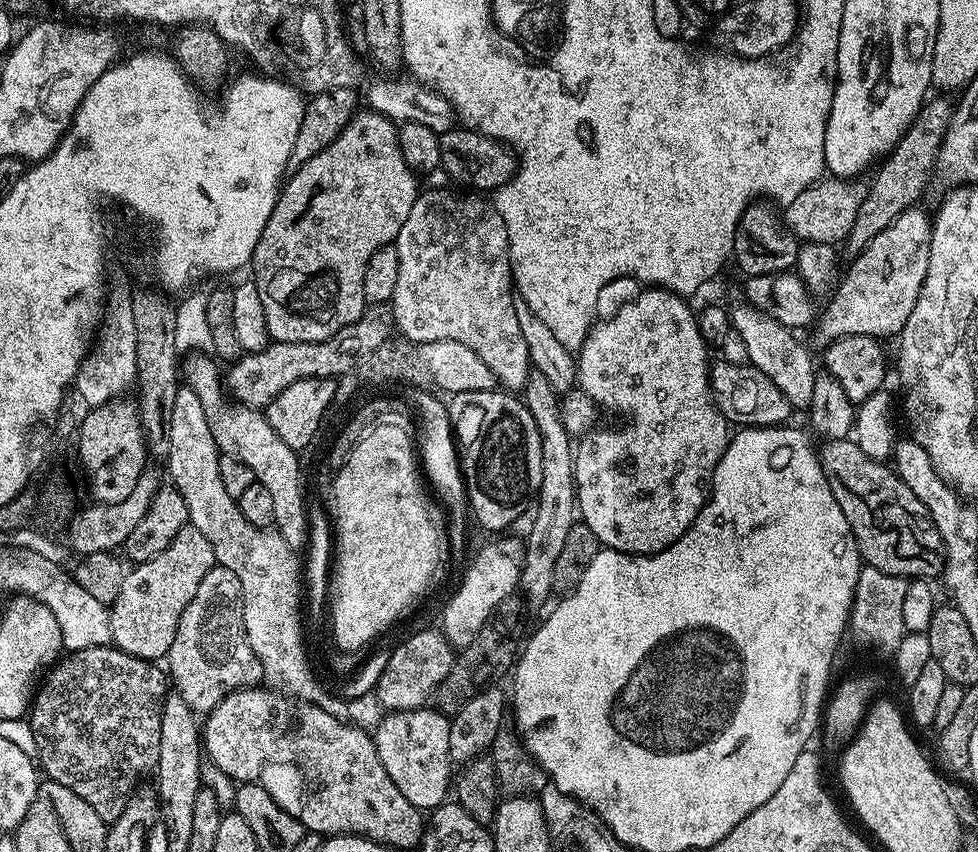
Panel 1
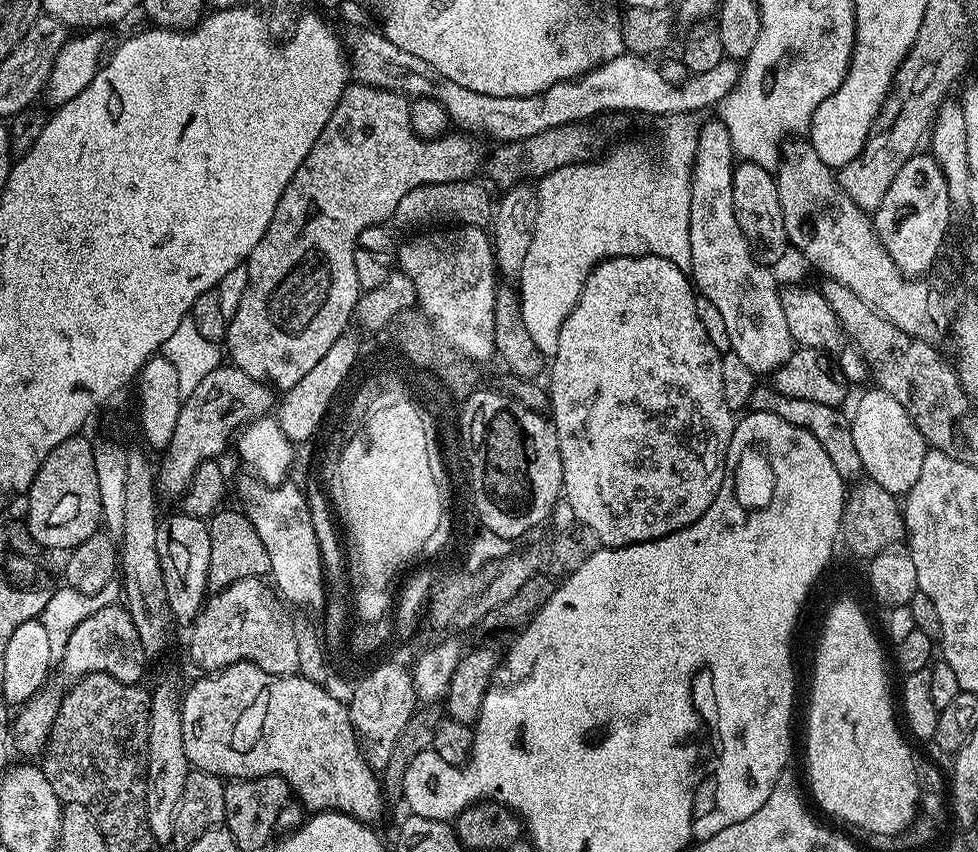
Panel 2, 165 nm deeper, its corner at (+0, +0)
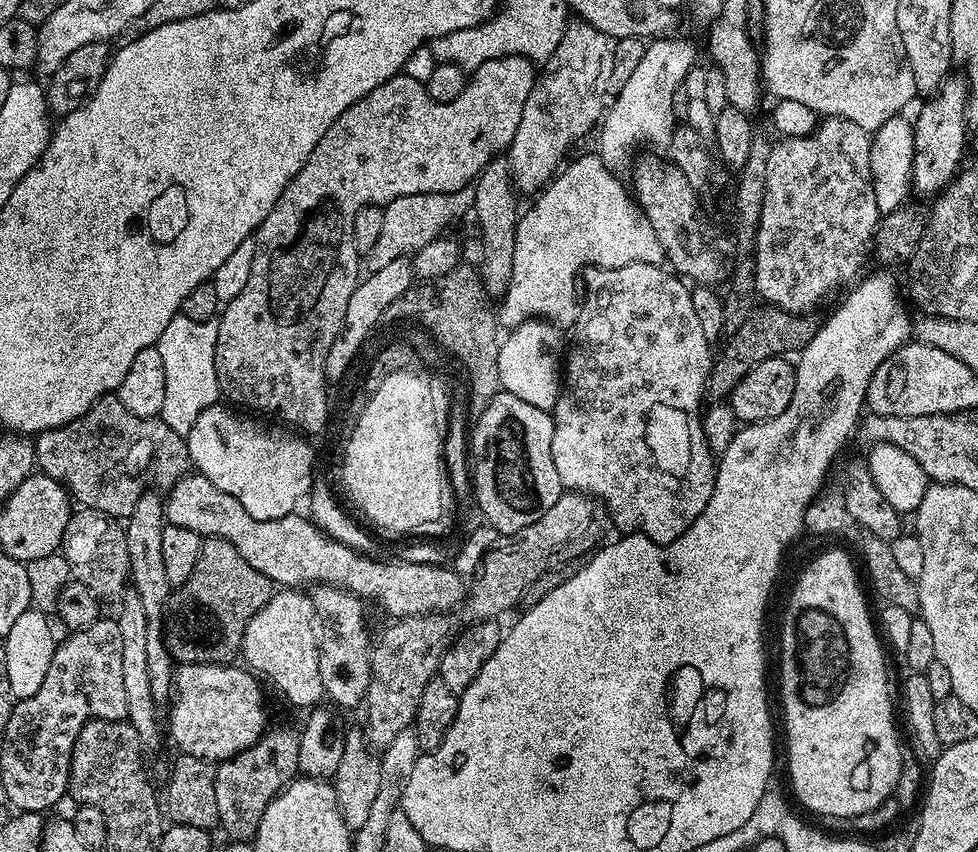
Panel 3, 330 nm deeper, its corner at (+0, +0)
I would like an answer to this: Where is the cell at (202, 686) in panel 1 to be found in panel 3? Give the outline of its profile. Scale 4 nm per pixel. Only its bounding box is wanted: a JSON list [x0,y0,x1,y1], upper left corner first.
[240,590,324,709]

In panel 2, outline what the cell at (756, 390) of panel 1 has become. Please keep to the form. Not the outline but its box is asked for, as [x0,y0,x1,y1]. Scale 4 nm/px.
[747,386,865,482]

